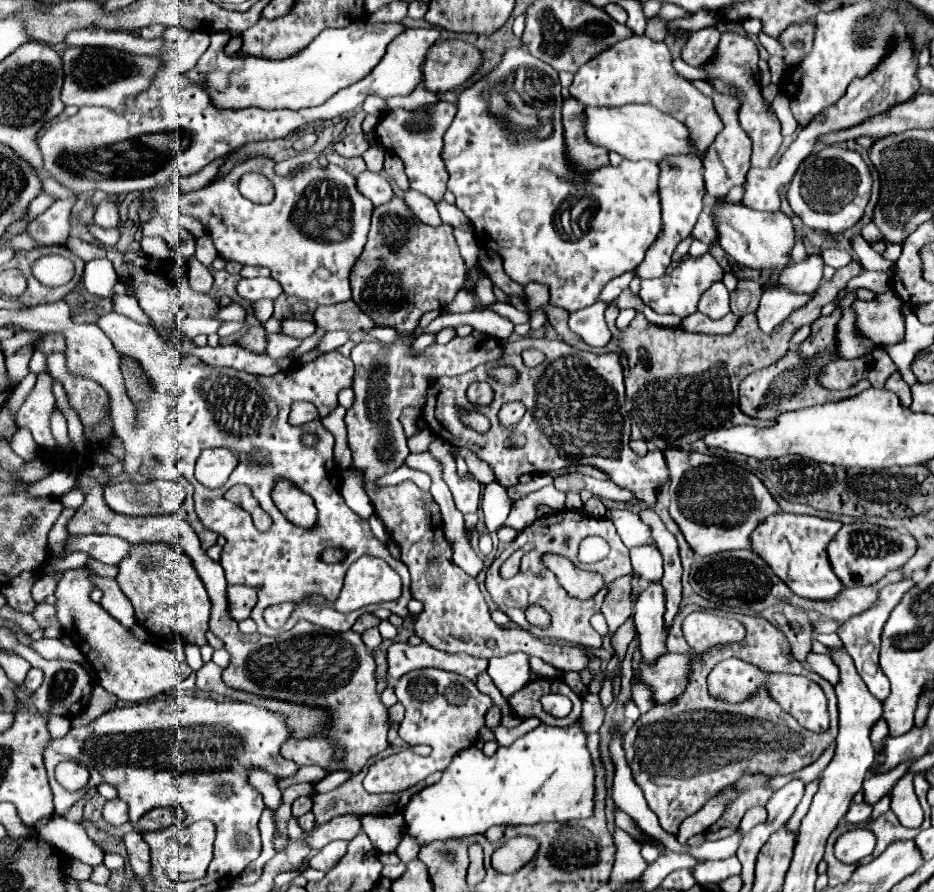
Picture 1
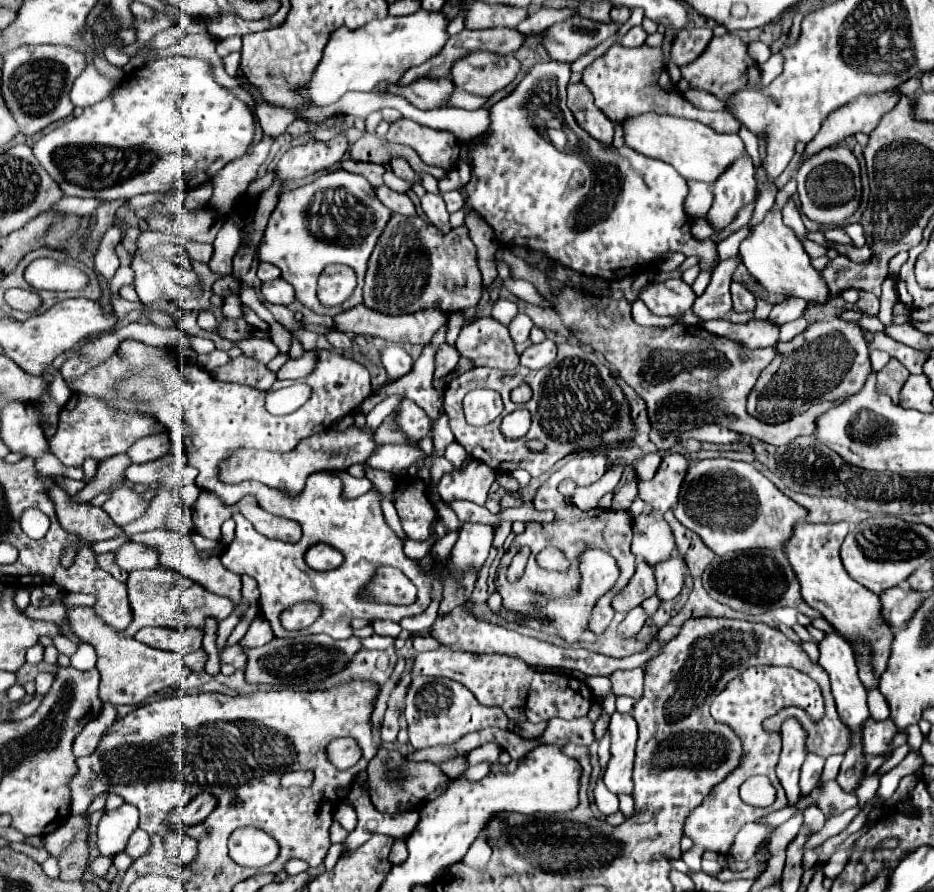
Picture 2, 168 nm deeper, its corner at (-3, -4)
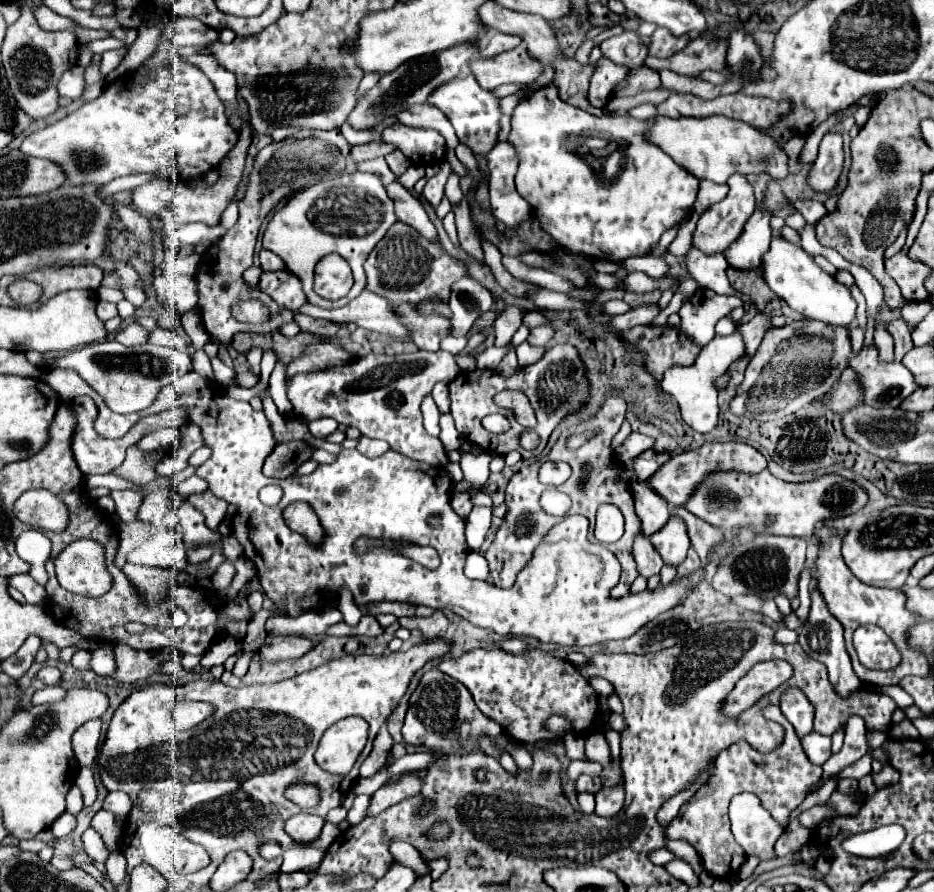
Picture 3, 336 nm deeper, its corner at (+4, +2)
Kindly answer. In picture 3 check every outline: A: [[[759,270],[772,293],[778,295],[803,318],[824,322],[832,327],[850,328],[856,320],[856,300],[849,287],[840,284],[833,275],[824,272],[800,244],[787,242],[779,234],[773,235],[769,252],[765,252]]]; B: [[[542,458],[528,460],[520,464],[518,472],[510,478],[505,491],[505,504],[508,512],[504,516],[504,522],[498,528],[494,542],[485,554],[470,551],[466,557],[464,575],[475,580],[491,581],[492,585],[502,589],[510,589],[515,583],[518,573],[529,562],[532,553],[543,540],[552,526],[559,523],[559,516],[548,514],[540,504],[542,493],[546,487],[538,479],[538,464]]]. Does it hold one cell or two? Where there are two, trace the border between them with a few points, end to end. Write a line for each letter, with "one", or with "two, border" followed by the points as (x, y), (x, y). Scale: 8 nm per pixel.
A: one
B: two, border (483, 554), (487, 561), (489, 580)

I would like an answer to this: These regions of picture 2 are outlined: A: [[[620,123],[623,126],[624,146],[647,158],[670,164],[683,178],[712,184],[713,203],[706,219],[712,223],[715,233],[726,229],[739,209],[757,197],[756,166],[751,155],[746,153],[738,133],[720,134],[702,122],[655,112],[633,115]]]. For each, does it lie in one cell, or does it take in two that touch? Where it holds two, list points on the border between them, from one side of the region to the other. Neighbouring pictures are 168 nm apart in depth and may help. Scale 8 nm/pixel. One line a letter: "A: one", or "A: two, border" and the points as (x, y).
A: two, border (745, 154), (737, 157), (711, 183)

